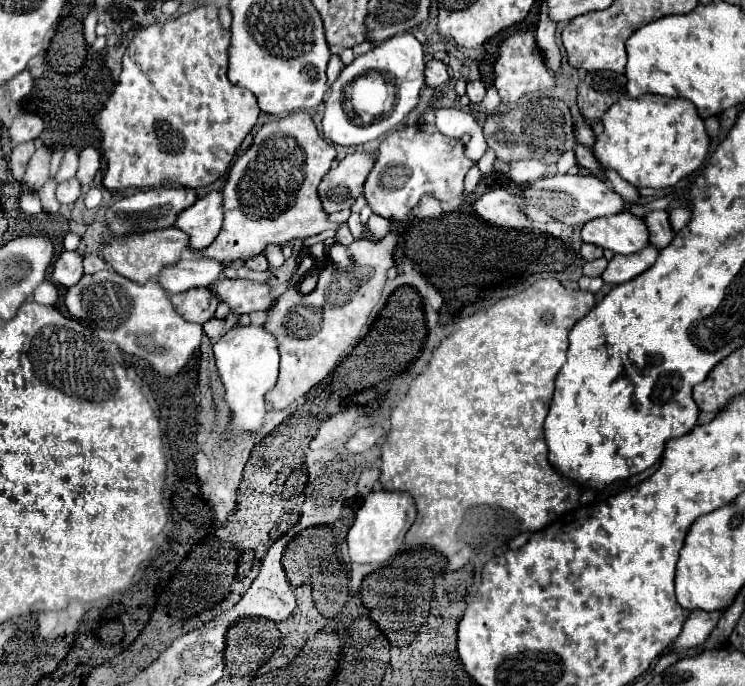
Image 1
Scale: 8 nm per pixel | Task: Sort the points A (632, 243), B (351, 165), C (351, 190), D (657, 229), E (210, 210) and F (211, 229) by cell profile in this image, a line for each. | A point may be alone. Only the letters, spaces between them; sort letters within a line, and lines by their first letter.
A
B C
D
E F

